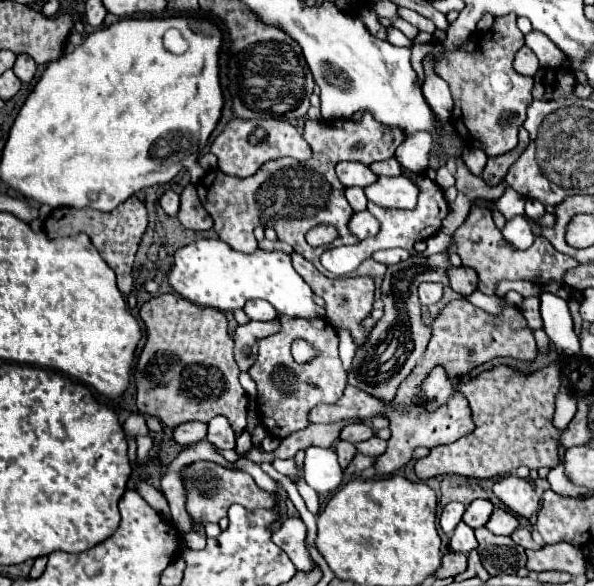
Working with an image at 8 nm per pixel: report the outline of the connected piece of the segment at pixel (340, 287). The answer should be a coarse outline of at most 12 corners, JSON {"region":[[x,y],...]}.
{"region":[[293,252],[293,268],[325,300],[329,324],[367,338],[373,278],[327,278]]}

